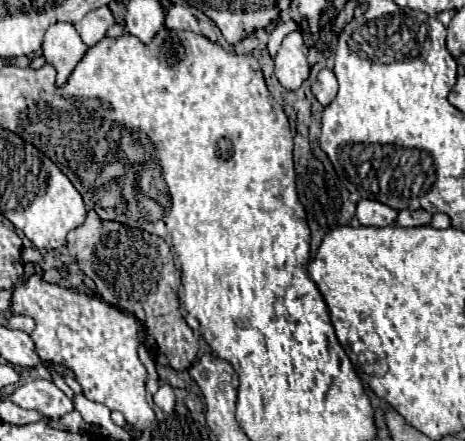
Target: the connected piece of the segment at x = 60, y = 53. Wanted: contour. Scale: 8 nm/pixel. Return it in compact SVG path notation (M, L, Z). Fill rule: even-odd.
M54 23L48 27L44 37L44 57L52 63L58 71L56 85L66 83L74 67L80 63L88 47L82 43L80 35L76 33L72 23Z

